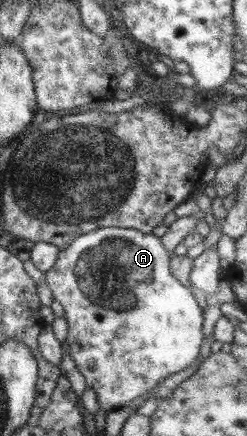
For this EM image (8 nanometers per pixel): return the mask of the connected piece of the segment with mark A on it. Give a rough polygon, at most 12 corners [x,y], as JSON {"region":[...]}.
{"region":[[102,227],[42,273],[102,411],[199,355],[161,239]]}

